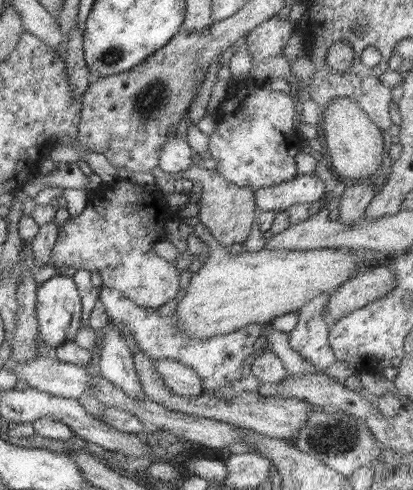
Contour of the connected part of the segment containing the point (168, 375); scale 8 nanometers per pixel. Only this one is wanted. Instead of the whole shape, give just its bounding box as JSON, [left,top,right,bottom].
[155,359,205,397]

